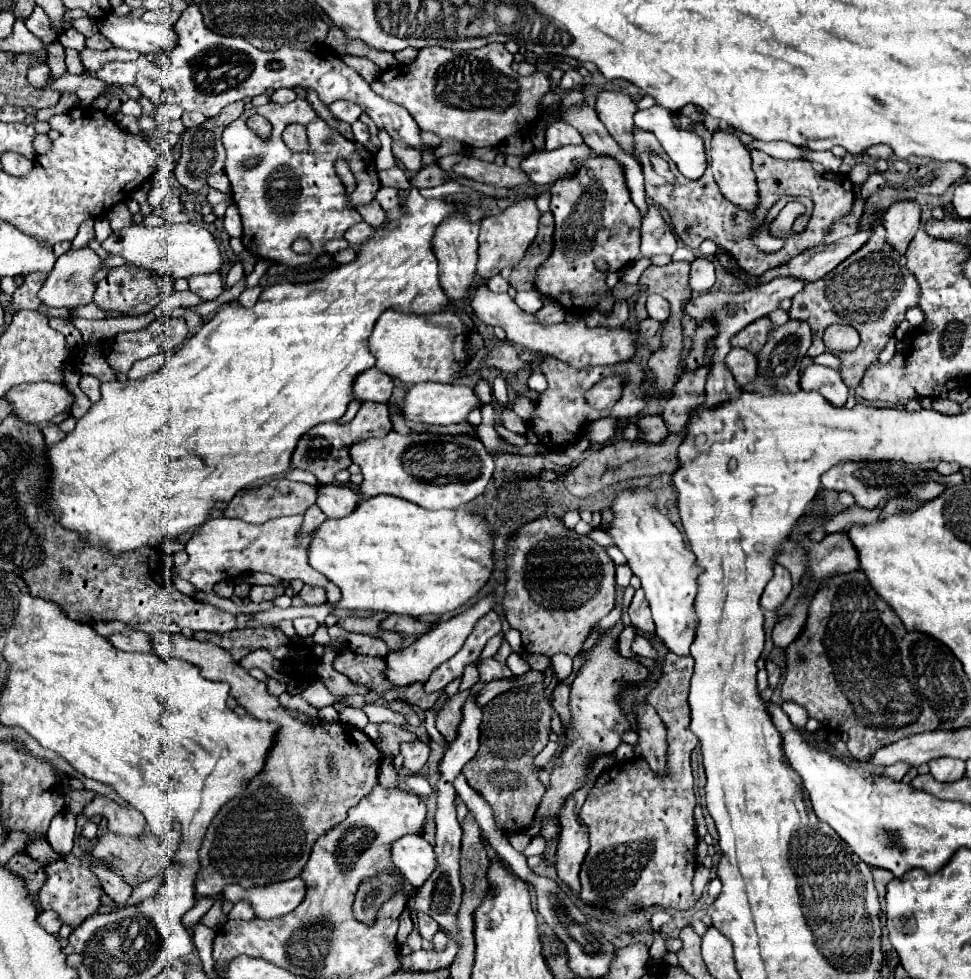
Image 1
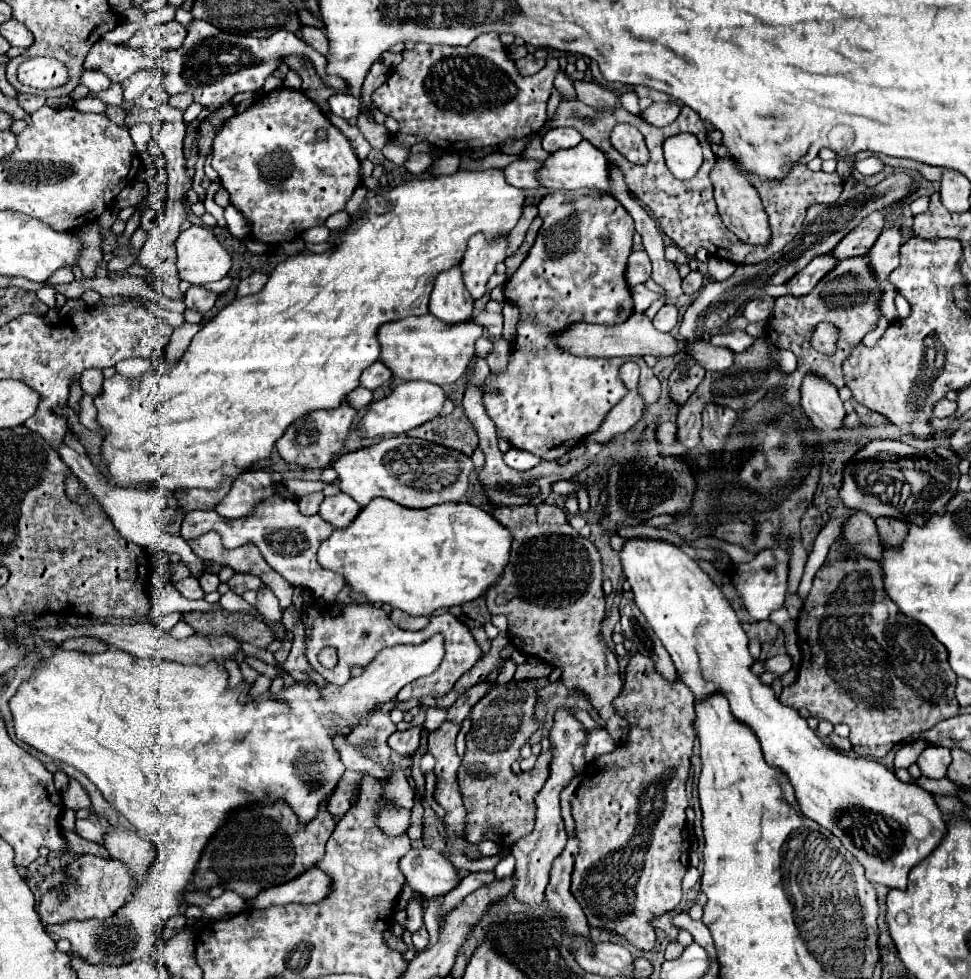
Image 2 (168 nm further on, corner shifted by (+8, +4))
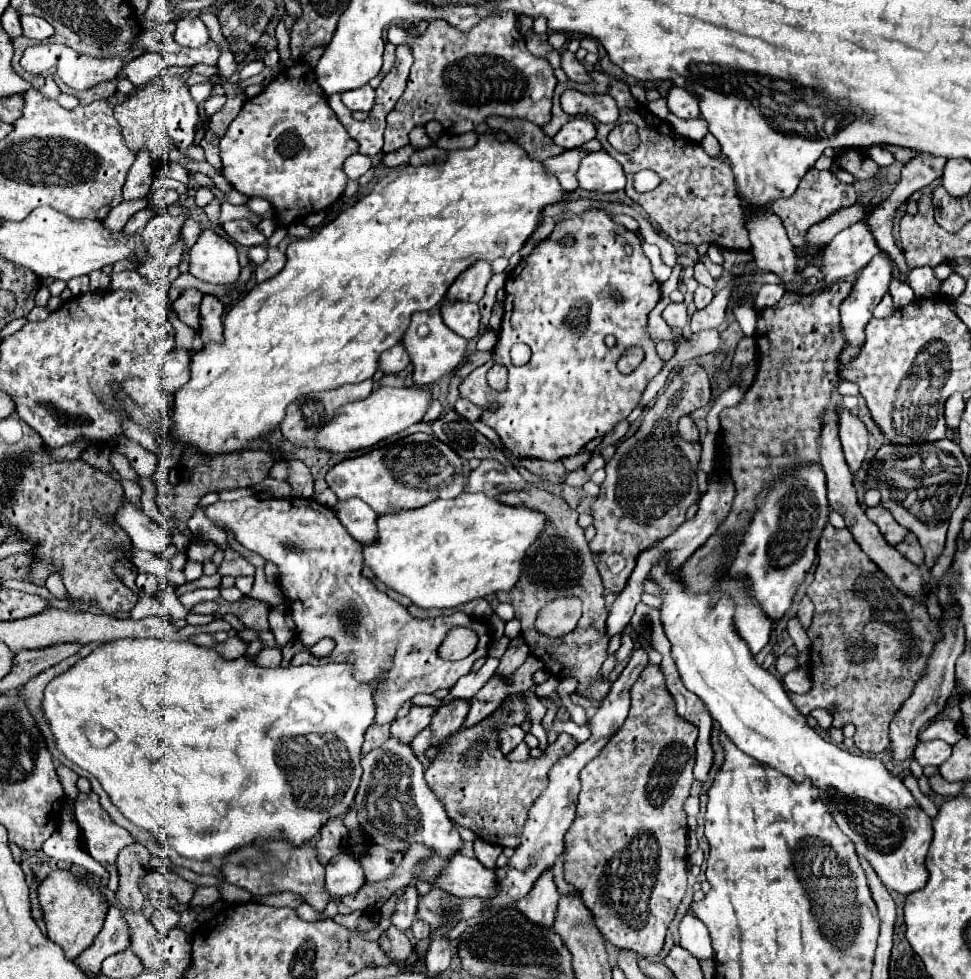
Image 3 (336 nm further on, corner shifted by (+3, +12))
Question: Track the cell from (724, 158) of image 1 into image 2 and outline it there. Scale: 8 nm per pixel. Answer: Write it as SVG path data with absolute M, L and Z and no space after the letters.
M718 158L716 166L710 172L712 184L714 184L714 196L716 196L716 204L722 216L724 226L734 232L744 244L752 244L752 246L768 246L772 232L770 232L770 224L768 224L768 214L762 208L762 200L756 192L756 188L748 182L746 176L740 176L740 172L736 172L736 164L732 164L732 160L726 158Z

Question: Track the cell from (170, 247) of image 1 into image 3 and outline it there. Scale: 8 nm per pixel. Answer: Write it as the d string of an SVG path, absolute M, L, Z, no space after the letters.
M203 230L189 248L189 272L211 284L231 284L239 276L235 246L213 230Z

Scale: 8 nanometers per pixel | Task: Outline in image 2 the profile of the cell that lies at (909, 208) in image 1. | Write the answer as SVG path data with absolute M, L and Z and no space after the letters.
M892 224L886 228L878 242L872 246L868 254L868 266L878 282L886 280L894 268L898 268L898 250L900 250L900 228L898 224Z

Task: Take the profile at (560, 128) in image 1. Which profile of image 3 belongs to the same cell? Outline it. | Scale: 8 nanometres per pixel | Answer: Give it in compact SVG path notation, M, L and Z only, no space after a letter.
M573 118L553 136L553 142L565 150L573 150L595 138L595 126L589 118Z

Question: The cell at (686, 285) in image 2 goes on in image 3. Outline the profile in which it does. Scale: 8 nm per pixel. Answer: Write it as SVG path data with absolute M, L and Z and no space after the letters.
M699 284L693 298L695 298L695 306L697 306L697 308L705 308L705 306L711 302L711 298L713 298L713 290Z

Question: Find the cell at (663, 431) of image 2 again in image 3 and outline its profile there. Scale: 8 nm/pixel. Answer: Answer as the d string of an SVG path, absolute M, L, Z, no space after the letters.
M683 416L683 418L679 420L679 436L681 436L683 440L687 440L687 442L697 442L699 430L697 430L695 422L691 420L691 416Z

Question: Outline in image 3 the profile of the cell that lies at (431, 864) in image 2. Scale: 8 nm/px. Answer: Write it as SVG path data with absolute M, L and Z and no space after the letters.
M461 852L449 858L449 864L445 864L445 872L437 876L435 886L455 896L493 898L497 894L493 870L485 868L477 858L463 856Z

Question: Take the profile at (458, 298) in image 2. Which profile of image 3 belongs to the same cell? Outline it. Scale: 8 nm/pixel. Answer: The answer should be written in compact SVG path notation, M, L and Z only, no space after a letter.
M441 300L439 308L443 322L459 336L471 340L479 334L479 326L481 326L479 304L445 304L445 300Z

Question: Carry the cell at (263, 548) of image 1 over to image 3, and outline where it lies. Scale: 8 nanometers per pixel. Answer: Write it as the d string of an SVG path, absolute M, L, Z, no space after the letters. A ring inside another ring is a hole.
M247 496L235 502L219 500L203 510L211 522L221 522L241 546L279 566L279 588L285 600L291 604L289 612L295 620L295 636L305 646L305 650L291 658L293 666L353 662L355 676L361 682L371 682L387 672L387 678L375 692L377 724L391 722L397 716L397 710L419 692L433 694L441 688L453 688L461 676L471 672L473 662L487 654L491 636L483 622L467 616L465 612L453 612L449 616L429 620L411 618L405 606L391 600L385 592L377 590L373 582L363 578L361 544L351 538L351 534L337 520L335 512L317 500L259 500L257 496ZM457 626L475 630L479 644L475 652L463 660L443 660L439 656L439 646L447 632ZM327 636L337 644L333 654L329 658L311 656L307 648Z

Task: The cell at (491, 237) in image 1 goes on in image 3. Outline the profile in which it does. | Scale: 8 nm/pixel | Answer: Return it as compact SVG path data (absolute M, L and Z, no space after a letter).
M477 262L471 264L457 280L449 286L447 298L451 300L469 300L469 302L479 302L485 296L485 286L491 280L493 270L491 262Z

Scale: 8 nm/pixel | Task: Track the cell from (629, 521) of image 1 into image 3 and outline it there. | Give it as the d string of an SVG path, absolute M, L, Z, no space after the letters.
M667 556L655 562L651 568L651 580L661 588L661 622L665 626L665 634L673 646L673 660L679 668L679 676L693 694L697 694L705 706L709 708L713 720L717 720L723 732L735 742L737 748L747 752L749 756L761 760L761 764L771 766L793 782L803 782L809 778L813 786L819 790L821 802L829 808L829 814L835 818L837 826L851 838L859 856L869 860L871 868L877 872L879 880L885 884L887 890L895 890L903 896L921 890L927 882L927 868L925 868L925 854L933 840L933 818L925 814L925 810L917 804L913 794L905 788L899 776L885 768L881 758L861 752L843 750L839 744L827 742L815 728L809 726L807 718L793 708L783 684L777 676L757 664L755 656L751 654L747 642L735 628L735 604L729 596L721 596L715 606L711 606L713 594L703 592L689 592L685 582L679 578L679 568L669 568Z

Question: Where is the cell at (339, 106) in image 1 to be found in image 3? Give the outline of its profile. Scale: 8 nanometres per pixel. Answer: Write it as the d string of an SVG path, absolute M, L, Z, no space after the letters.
M365 84L365 86L361 86L361 88L343 92L343 94L341 94L341 100L343 100L343 104L345 104L349 110L369 112L369 110L373 108L373 102L375 102L375 90L373 90L369 84Z

